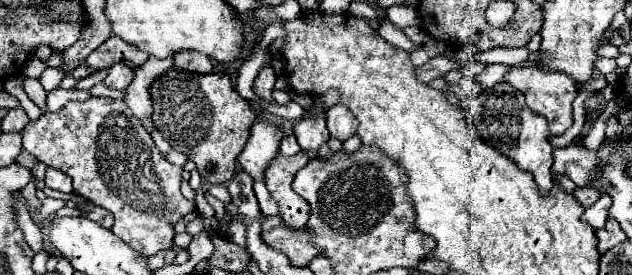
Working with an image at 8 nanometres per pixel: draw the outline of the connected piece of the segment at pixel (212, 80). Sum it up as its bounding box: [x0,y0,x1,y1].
[150,69,256,185]

